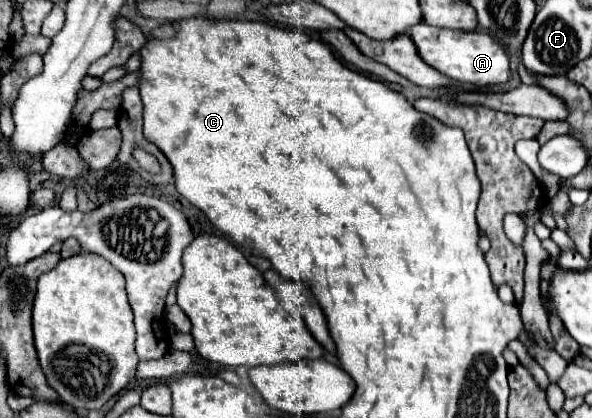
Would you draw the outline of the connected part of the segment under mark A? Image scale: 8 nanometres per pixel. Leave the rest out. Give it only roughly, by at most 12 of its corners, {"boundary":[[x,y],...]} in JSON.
{"boundary":[[409,28],[423,62],[477,88],[509,78],[489,34]]}

